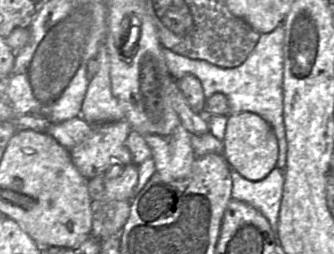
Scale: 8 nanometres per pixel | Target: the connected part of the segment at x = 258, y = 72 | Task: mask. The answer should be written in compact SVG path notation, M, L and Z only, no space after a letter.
M282 24L269 33L260 34L259 40L246 60L239 66L223 68L204 60L190 59L163 47L165 62L175 80L187 74L196 76L202 85L205 99L214 93L223 93L229 103L229 115L252 112L261 116L272 127L278 140L276 167L284 170L287 160L287 140L283 117L283 42Z

